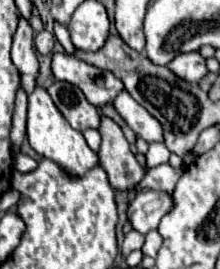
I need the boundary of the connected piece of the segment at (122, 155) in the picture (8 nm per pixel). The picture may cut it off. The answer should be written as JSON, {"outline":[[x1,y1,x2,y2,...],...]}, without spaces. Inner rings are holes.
{"outline":[[102,117,100,125,102,135,102,147,98,151,100,165,108,173,110,185,114,189,128,189,136,185,146,169,136,161,132,151,128,149,128,141,122,133,122,129,108,117]]}

